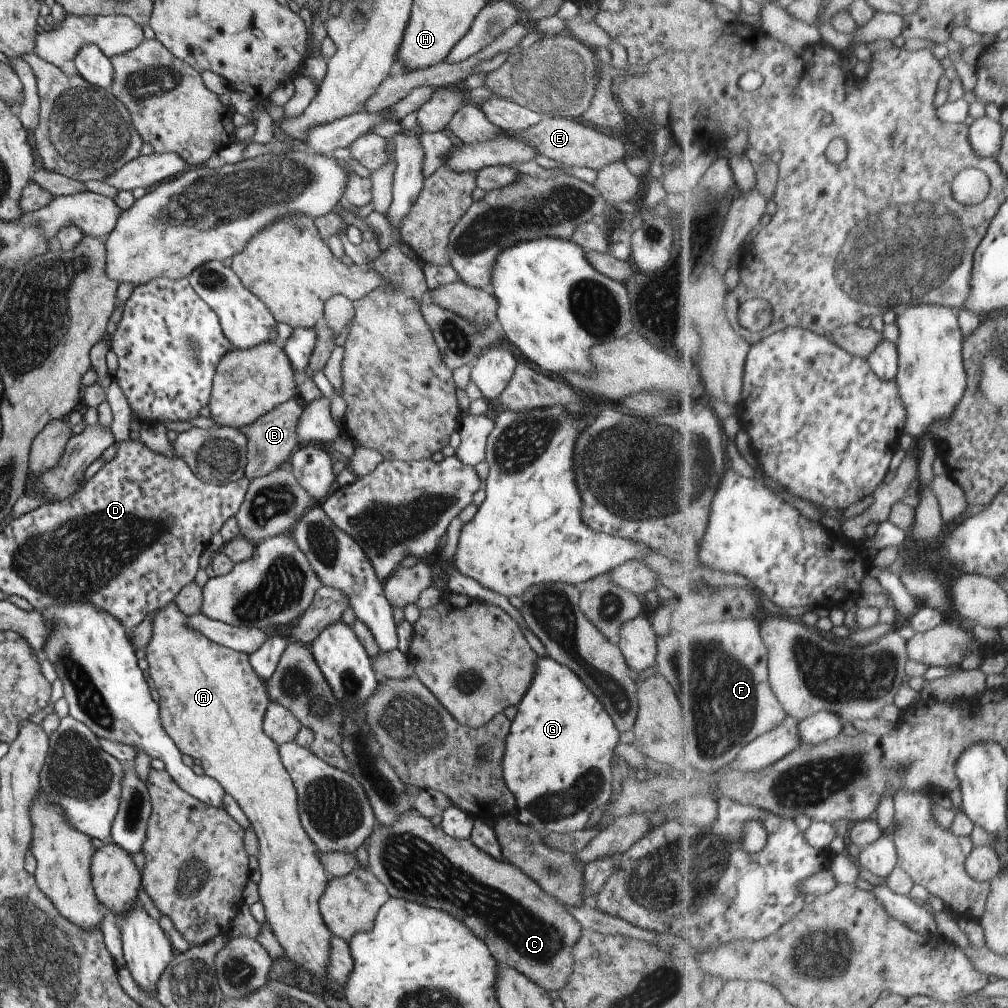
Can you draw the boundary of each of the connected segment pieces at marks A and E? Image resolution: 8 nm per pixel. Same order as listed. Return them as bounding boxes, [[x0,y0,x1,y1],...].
[[144,600,331,978],[511,113,624,171]]

